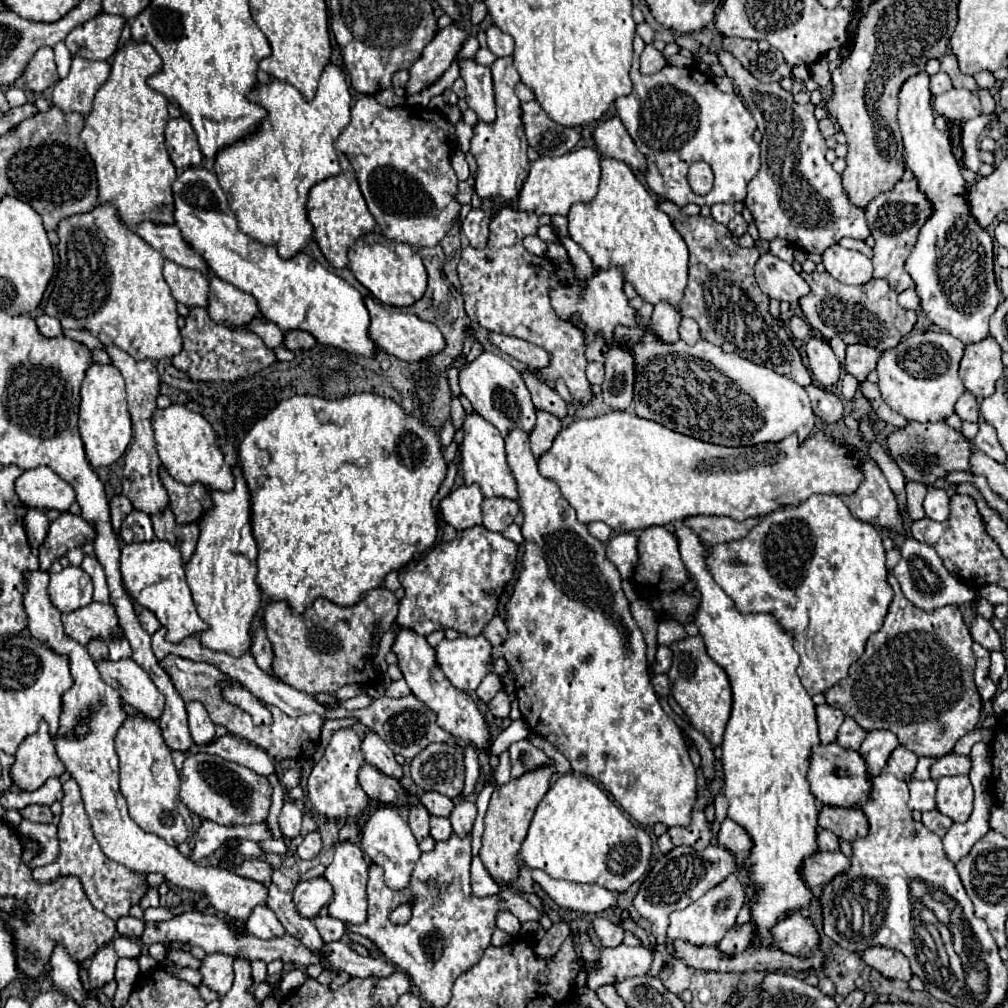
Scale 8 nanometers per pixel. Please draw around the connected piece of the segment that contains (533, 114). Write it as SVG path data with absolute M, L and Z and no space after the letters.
M537 101L521 103L521 119L527 135L529 147L533 147L541 157L559 157L569 153L579 141L579 129L563 127L549 119Z

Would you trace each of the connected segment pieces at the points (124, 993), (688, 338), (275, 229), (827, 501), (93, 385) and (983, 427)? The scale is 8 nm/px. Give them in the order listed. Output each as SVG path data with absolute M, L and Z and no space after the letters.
M119 959L117 971L115 971L115 981L119 987L117 987L117 993L113 997L113 1007L125 1007L137 977L139 977L137 961L135 959Z
M683 317L681 319L681 325L679 325L679 337L687 343L687 345L695 345L701 335L699 335L699 325L695 319L689 319L689 317Z
M329 65L319 79L313 101L305 101L293 85L277 79L269 85L259 85L249 99L261 103L269 115L257 133L219 151L215 175L237 217L239 229L257 243L275 247L281 259L291 259L313 241L315 231L307 217L309 189L341 171L333 141L349 123L351 93L345 73Z
M811 495L799 507L785 507L765 515L743 539L707 547L709 573L733 599L739 613L771 613L793 637L801 657L797 673L809 695L825 693L841 681L863 651L867 639L883 627L893 589L887 583L885 549L871 523L855 519L839 495Z
M93 363L87 369L81 385L81 407L79 407L79 433L85 445L87 459L93 467L113 465L127 449L133 429L125 401L125 381L117 367Z
M981 421L979 423L979 433L973 437L973 443L979 451L983 451L985 455L989 455L991 459L999 461L999 463L1005 463L1007 459L1007 453L1003 451L1003 447L999 445L997 441L997 435L995 435L995 429L987 423L987 421Z

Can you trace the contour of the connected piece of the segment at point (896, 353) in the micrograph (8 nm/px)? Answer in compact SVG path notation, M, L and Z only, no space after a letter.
M945 331L911 333L897 347L885 351L877 361L879 391L885 403L907 421L935 423L953 413L957 399L965 393L965 385L957 375L965 345Z

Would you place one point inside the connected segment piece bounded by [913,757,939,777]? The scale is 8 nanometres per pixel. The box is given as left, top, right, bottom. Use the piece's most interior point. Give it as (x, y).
(924, 765)

